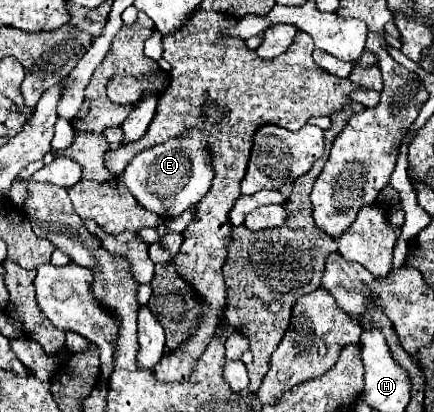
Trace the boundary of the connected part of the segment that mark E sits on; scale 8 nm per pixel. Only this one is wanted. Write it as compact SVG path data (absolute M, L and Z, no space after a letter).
M190 131L184 137L170 139L146 151L140 151L124 169L122 181L136 197L136 201L140 201L140 205L150 213L162 217L163 220L182 215L210 189L212 167L206 149L206 137Z

